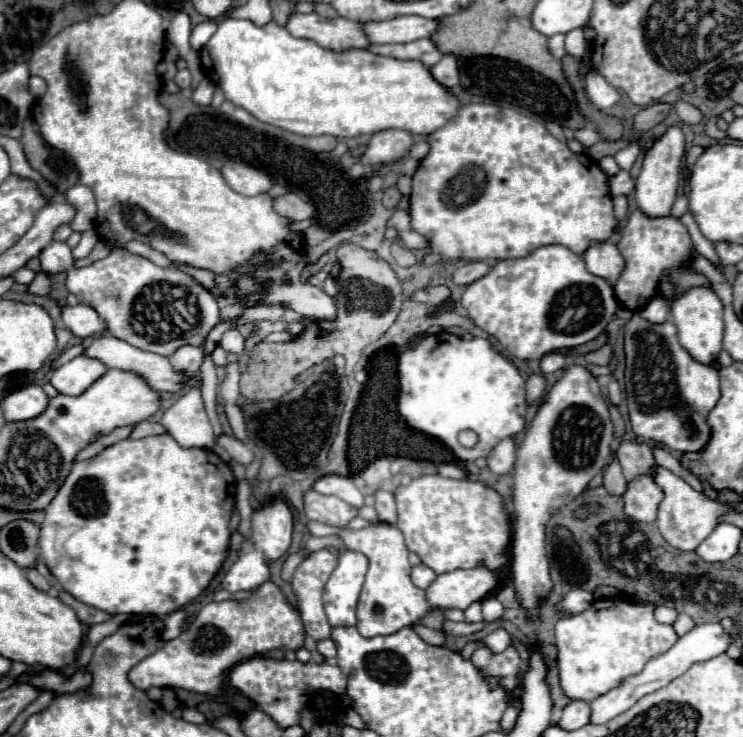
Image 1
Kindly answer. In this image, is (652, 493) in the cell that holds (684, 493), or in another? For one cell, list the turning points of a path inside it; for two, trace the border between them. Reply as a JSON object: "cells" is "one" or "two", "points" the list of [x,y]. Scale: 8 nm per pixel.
{"cells":"two","points":[[653,476],[654,480],[664,489],[665,494],[665,498],[664,500],[662,500],[662,503],[658,508],[658,515],[655,523]]}

